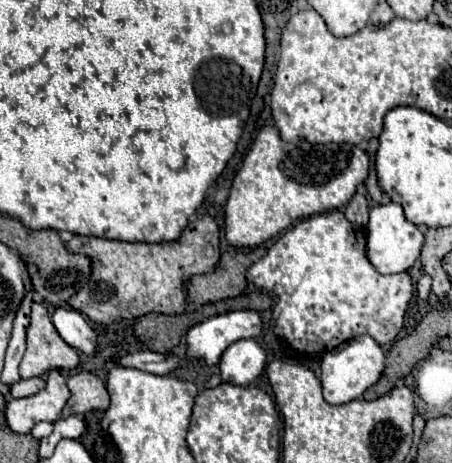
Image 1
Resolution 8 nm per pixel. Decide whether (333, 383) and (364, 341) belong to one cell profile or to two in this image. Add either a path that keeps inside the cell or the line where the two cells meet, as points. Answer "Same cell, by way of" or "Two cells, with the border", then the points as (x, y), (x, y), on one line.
Same cell, by way of (351, 367)

